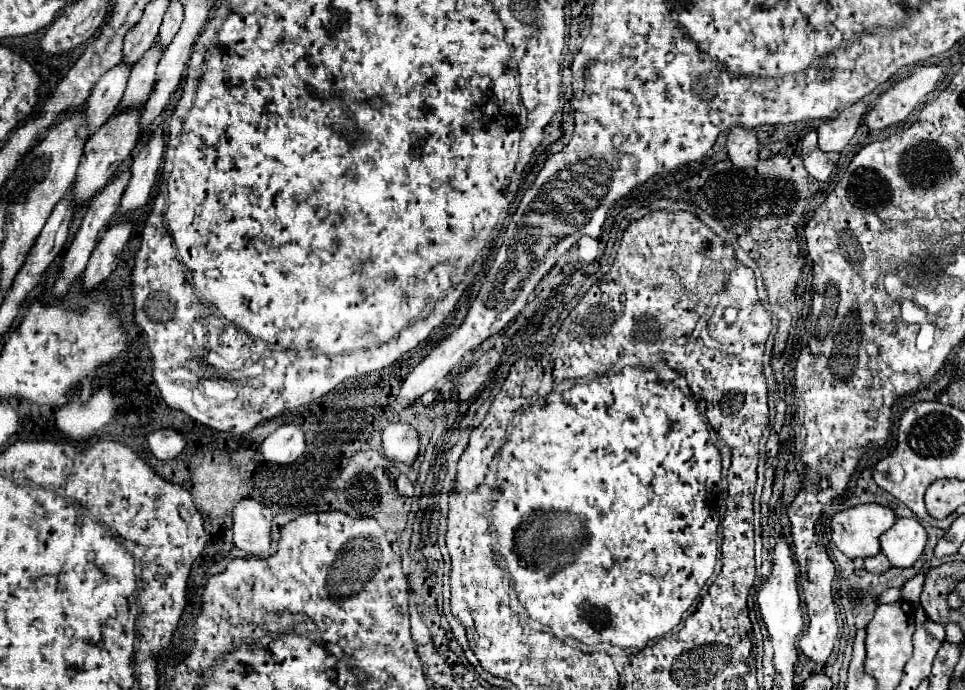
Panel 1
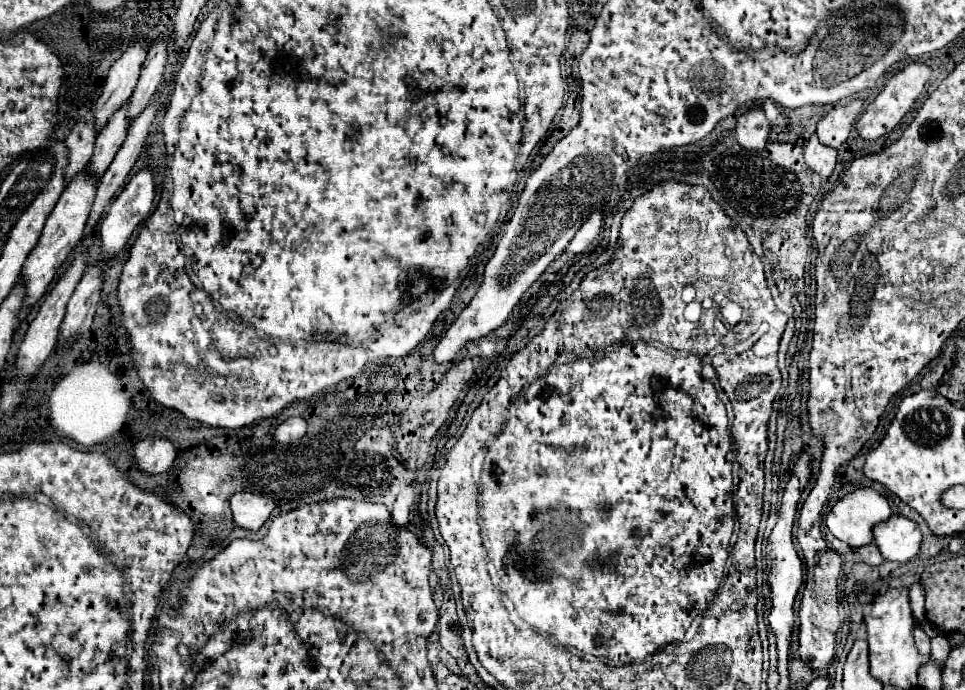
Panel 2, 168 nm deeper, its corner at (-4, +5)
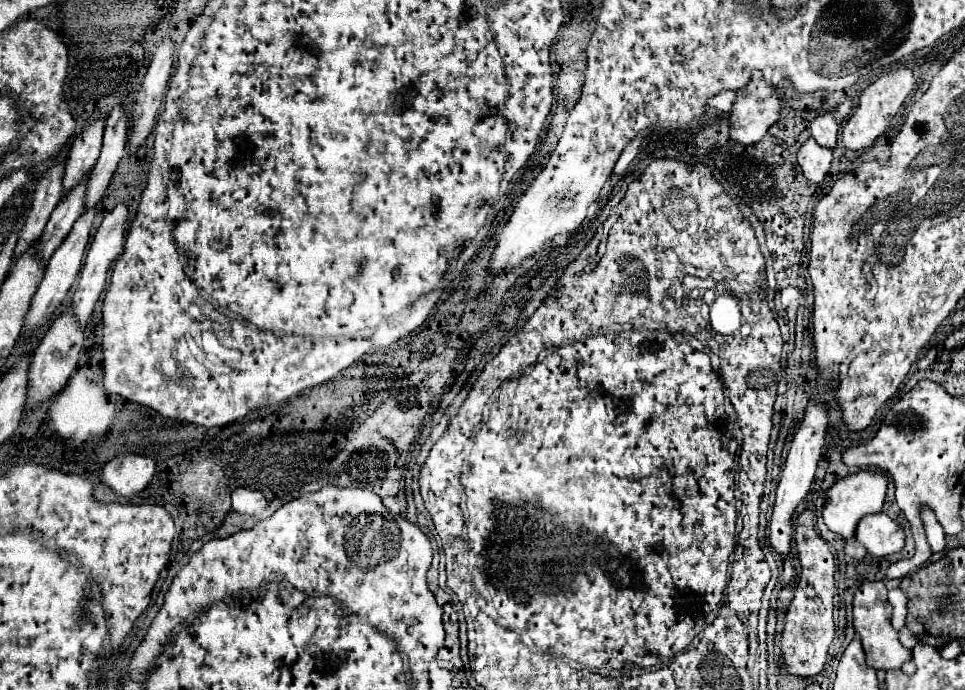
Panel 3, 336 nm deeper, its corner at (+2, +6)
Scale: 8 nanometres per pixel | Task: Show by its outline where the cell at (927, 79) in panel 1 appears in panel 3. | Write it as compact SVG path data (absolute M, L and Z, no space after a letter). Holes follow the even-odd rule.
M899 68L899 70L893 70L881 78L877 78L873 84L869 84L861 96L859 96L859 106L855 108L853 116L847 120L847 124L843 126L843 132L841 132L841 140L843 140L843 146L847 150L863 150L863 148L869 148L883 132L885 128L889 126L891 118L899 112L901 104L905 102L905 98L909 96L911 88L915 84L915 78L913 78L913 72L909 68Z

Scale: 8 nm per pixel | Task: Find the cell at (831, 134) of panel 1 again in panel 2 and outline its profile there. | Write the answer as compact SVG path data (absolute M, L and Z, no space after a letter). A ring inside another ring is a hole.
M853 99L847 105L837 107L829 115L825 115L817 123L819 141L827 147L839 149L847 141L847 137L853 129L853 123L861 115L861 109L863 109L863 99Z

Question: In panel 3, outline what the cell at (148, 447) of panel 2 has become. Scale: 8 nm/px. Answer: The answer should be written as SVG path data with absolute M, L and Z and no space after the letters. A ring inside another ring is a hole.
M121 454L107 462L101 470L101 482L117 496L133 496L141 492L155 474L155 460L149 456Z

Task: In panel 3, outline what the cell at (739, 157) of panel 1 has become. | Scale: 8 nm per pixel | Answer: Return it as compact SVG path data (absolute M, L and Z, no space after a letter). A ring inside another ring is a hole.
M753 74L751 82L737 90L731 110L731 140L741 144L759 142L781 116L781 98L773 84L767 84L763 74Z

